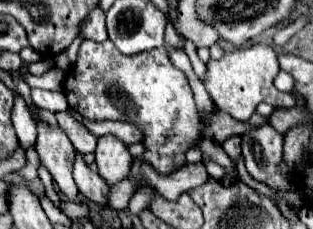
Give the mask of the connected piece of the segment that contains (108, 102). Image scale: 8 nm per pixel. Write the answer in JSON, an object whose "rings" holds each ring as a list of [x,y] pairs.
{"rings":[[[83,42],[75,66],[65,78],[63,90],[71,108],[77,108],[89,120],[121,120],[143,132],[145,152],[133,158],[129,180],[141,188],[141,164],[149,164],[157,174],[171,174],[187,164],[185,152],[203,138],[203,124],[197,112],[187,76],[173,66],[165,48],[153,48],[137,56],[121,56],[113,44]]]}

